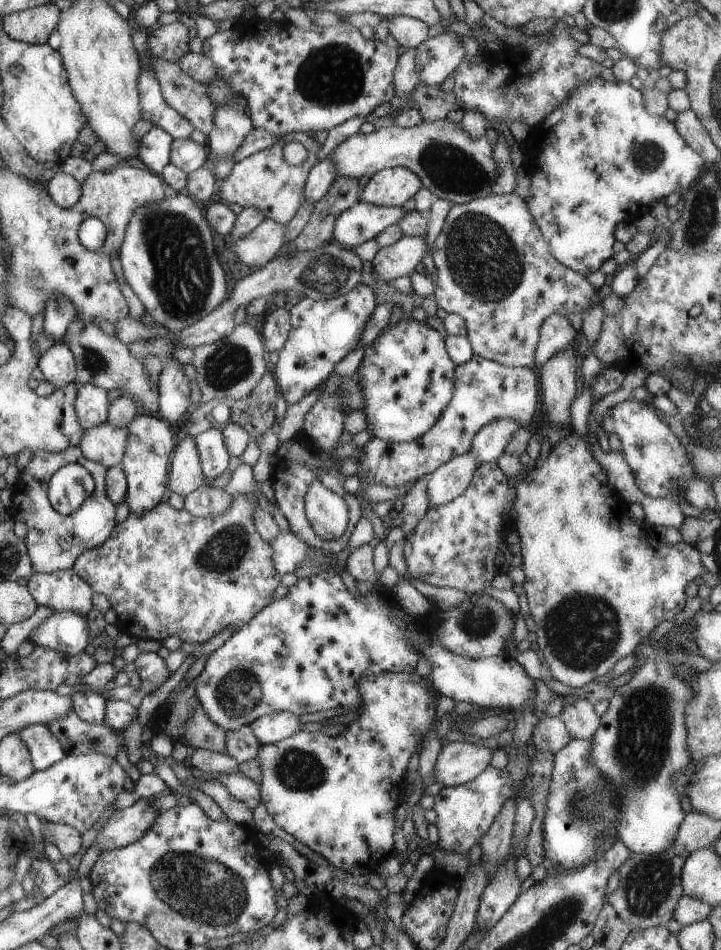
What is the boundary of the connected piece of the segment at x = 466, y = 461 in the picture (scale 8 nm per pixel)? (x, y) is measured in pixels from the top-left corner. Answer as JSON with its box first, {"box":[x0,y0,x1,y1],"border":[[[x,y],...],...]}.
{"box":[426,452,480,507],"border":[[[464,452],[431,472],[426,486],[430,507],[442,506],[461,495],[470,486],[479,466],[480,462],[474,454]]]}

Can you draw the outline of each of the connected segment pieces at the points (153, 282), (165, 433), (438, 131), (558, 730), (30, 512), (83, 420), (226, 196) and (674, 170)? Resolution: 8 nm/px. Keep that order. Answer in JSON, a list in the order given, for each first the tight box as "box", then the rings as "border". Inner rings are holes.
[{"box":[118,192,230,332],"border":[[[187,192],[164,197],[160,202],[146,202],[144,206],[138,206],[138,210],[132,214],[120,246],[118,255],[125,280],[144,305],[147,320],[153,319],[156,324],[166,326],[172,332],[180,332],[196,324],[230,296],[226,274],[214,251],[210,223],[202,214],[203,211]]]},{"box":[122,413,177,514],"border":[[[139,413],[128,425],[126,454],[122,458],[122,470],[127,478],[127,495],[130,514],[148,514],[154,506],[166,500],[168,491],[170,456],[175,449],[177,432],[165,420],[160,420],[147,413]]]},{"box":[332,118,498,204],"border":[[[448,118],[425,120],[418,126],[404,128],[389,124],[370,134],[355,133],[333,150],[332,162],[337,176],[359,179],[387,168],[406,168],[420,178],[422,186],[428,188],[434,198],[456,204],[490,195],[494,180],[498,178],[498,168],[492,158],[493,146],[488,138],[470,138],[461,124],[454,124]]]},{"box":[531,717,572,754],"border":[[[559,717],[540,718],[532,730],[531,745],[537,751],[556,754],[566,743],[572,740],[570,732],[566,730],[564,721]]]},{"box":[8,445,117,573],"border":[[[79,445],[55,453],[44,452],[44,450],[36,450],[33,453],[32,459],[19,474],[18,489],[20,488],[20,491],[16,492],[18,489],[15,489],[12,508],[8,508],[8,512],[10,512],[12,519],[24,522],[27,526],[25,543],[34,573],[72,569],[80,554],[85,550],[102,546],[102,543],[110,538],[114,525],[116,525],[114,517],[117,506],[108,498],[106,492],[105,474],[107,468],[99,462],[86,458]],[[70,463],[83,465],[94,477],[95,488],[91,496],[82,502],[82,506],[76,512],[61,515],[56,512],[48,498],[49,480],[56,470]]]},{"box":[76,384,108,429],"border":[[[77,384],[76,412],[80,426],[92,429],[107,422],[108,391],[96,384]]]},{"box":[217,132,322,224],"border":[[[291,132],[290,134],[286,134],[286,136],[281,136],[274,144],[264,148],[264,150],[250,154],[244,160],[240,160],[240,162],[234,164],[234,168],[230,170],[230,174],[226,175],[226,178],[222,178],[222,182],[218,184],[219,190],[217,194],[220,200],[225,200],[228,204],[239,204],[242,208],[254,206],[254,208],[262,210],[262,214],[264,214],[266,219],[286,224],[294,217],[300,202],[302,202],[304,185],[306,184],[306,180],[308,180],[312,167],[318,162],[318,152],[322,148],[322,145],[316,142],[316,136],[312,133]],[[298,142],[306,142],[306,149],[302,150],[308,150],[308,158],[297,162],[286,161],[286,158],[284,158],[284,147],[298,147]]]},{"box":[524,77,704,277],"border":[[[598,77],[592,82],[582,82],[582,86],[570,90],[570,98],[532,128],[524,141],[531,176],[526,204],[550,244],[549,253],[566,268],[585,277],[600,270],[602,263],[612,258],[614,232],[620,222],[635,222],[650,211],[652,202],[662,202],[674,192],[683,196],[690,184],[700,178],[704,168],[702,156],[688,146],[675,123],[666,117],[650,116],[642,100],[642,91],[629,81],[616,78],[607,81]]]}]

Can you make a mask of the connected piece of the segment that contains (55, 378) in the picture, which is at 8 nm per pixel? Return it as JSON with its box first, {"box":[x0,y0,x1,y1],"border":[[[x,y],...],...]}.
{"box":[38,343,76,388],"border":[[[66,343],[54,344],[38,359],[44,378],[54,384],[55,388],[68,386],[76,380],[76,362],[69,345]]]}

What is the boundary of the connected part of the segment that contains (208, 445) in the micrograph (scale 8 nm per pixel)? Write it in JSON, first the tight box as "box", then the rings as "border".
{"box":[193,429,230,480],"border":[[[208,429],[193,437],[195,440],[202,474],[214,480],[226,472],[230,454],[226,448],[221,429]]]}

